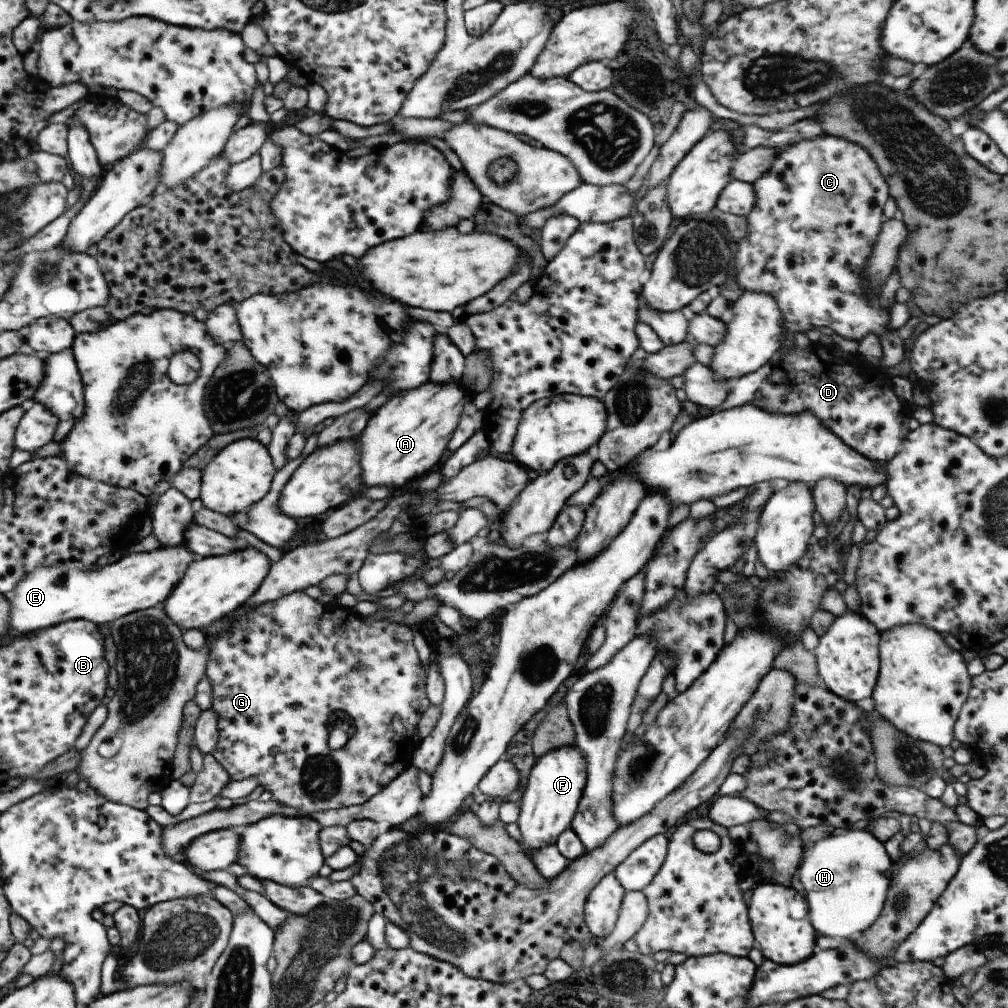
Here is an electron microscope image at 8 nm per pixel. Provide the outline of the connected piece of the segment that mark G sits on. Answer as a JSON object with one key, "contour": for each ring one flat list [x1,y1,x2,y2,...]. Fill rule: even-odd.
{"contour":[[299,591,254,608,232,623,226,616,222,621,214,622,202,631,206,639,211,642,212,651,209,653,205,676,213,687,211,708,219,715,218,745,211,754,228,772,231,781,243,782,245,779,255,777,266,791,272,792,274,801,294,808,302,816,310,816,317,811,365,804,412,766,413,755,419,744,413,740,412,734,422,714,431,706,425,692,427,675,413,644,413,632,406,625,384,620,364,624,363,620,364,618,358,617,350,608,335,605,323,606,318,600,307,596,304,591],[334,728,340,728,348,735,348,744,336,751,329,748,329,736]]}

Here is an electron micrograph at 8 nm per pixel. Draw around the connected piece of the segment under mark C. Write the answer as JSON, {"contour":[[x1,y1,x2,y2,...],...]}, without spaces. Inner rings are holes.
{"contour":[[821,135,814,139,802,140,800,143,789,145,783,151,779,151,775,156,769,170,753,184,755,193,755,204,751,212,745,217,747,221,747,232,743,239,738,242,738,252,734,259,734,271,738,277,738,285,742,291,749,291,750,293,763,293,769,295,779,307,786,327,786,338,781,348,782,352,776,352,775,356,785,355,785,352,794,345,794,333,805,333,807,330,815,328,831,328,836,335,849,340,862,341,868,334,874,334,880,339,883,347,882,368,889,372,889,376,897,372,898,365,903,362,905,353,905,341,900,338,898,330,890,330,890,309,882,308,879,304,880,293,884,284,878,289,867,291,865,287,865,280,861,273,869,266,877,237,880,235,881,229,886,221,883,220,882,210,891,197,889,194,889,187,886,180,882,178,874,158,870,156,868,150,865,150,858,144,849,142,847,139,834,137,831,135]]}

